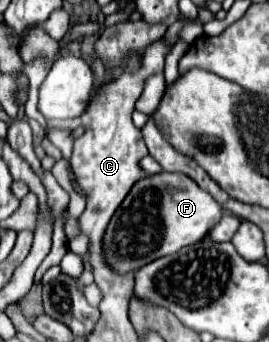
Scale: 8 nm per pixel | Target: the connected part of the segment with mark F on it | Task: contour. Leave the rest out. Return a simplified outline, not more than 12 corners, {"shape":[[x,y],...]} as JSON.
{"shape":[[184,173],[136,181],[106,229],[114,271],[202,241],[224,215]]}

